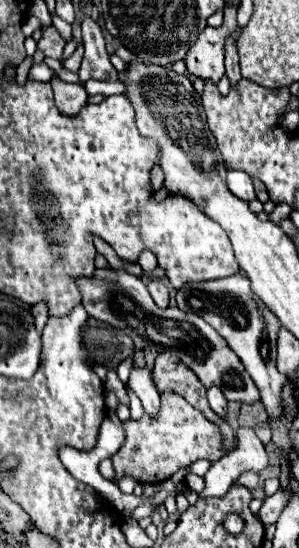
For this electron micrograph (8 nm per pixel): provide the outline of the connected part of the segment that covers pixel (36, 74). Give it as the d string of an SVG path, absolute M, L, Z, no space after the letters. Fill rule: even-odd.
M44 61L38 64L33 64L29 71L28 78L31 80L37 80L42 82L51 81L54 71L50 69Z

